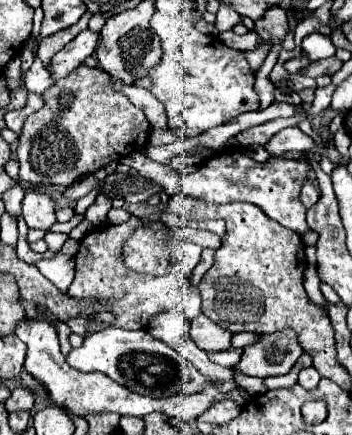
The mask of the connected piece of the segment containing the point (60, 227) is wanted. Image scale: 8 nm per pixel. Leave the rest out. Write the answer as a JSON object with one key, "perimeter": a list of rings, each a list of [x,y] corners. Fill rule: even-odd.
{"perimeter":[[[77,214],[77,216],[73,216],[69,222],[65,222],[65,224],[59,224],[59,222],[55,222],[53,224],[53,228],[51,230],[55,230],[55,232],[65,232],[65,234],[69,234],[77,224],[81,224],[83,222],[83,218],[85,216],[81,216],[81,214]]]}

